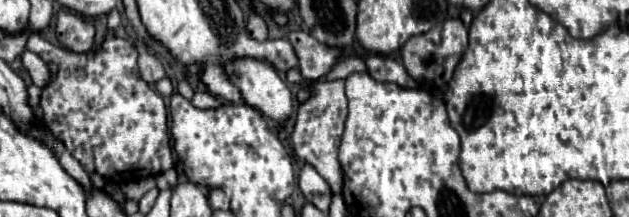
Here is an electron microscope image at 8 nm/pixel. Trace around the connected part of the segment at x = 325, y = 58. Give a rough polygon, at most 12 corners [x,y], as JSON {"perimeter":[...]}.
{"perimeter":[[309,32],[287,36],[307,82],[323,78],[341,56]]}

